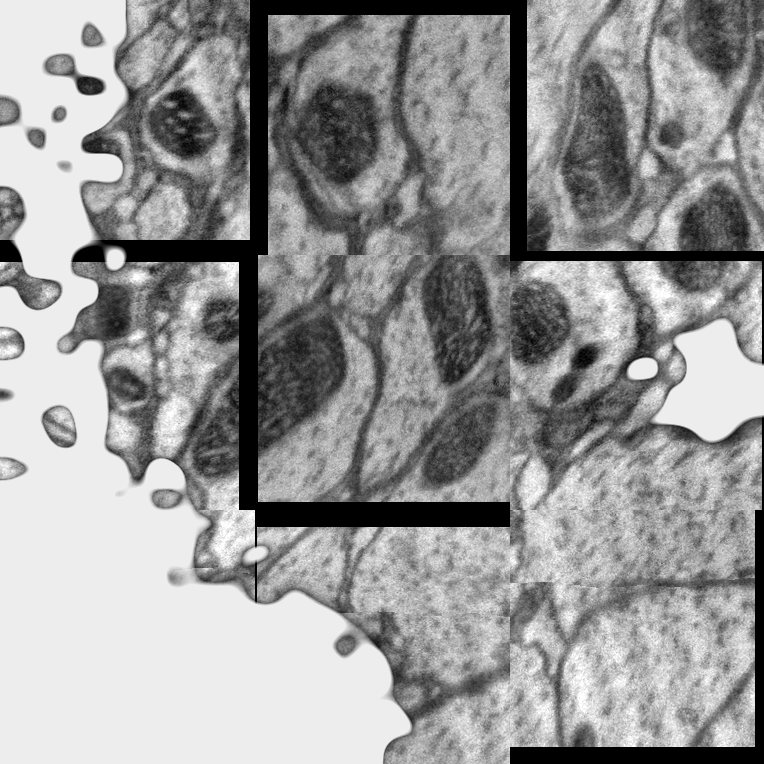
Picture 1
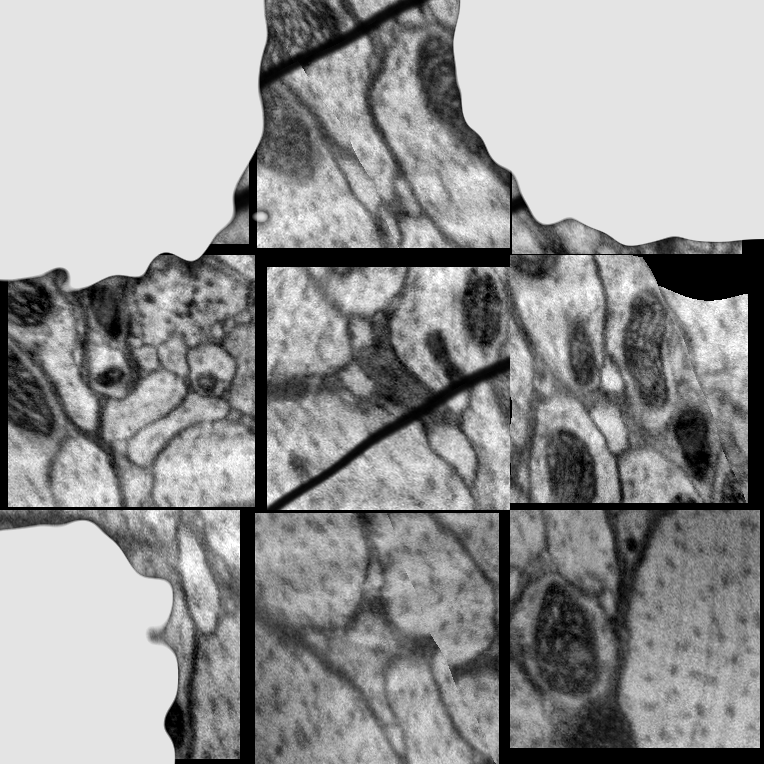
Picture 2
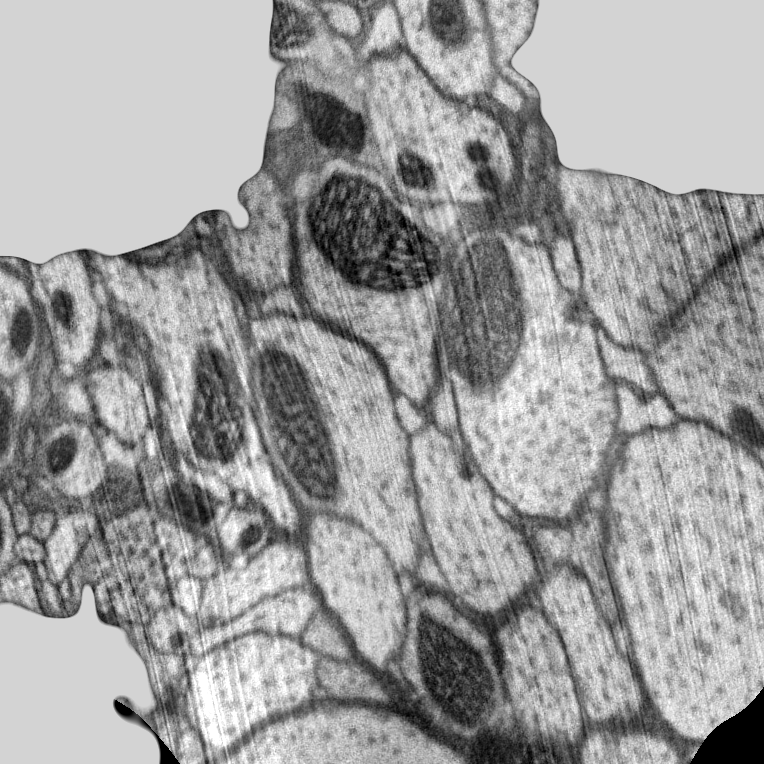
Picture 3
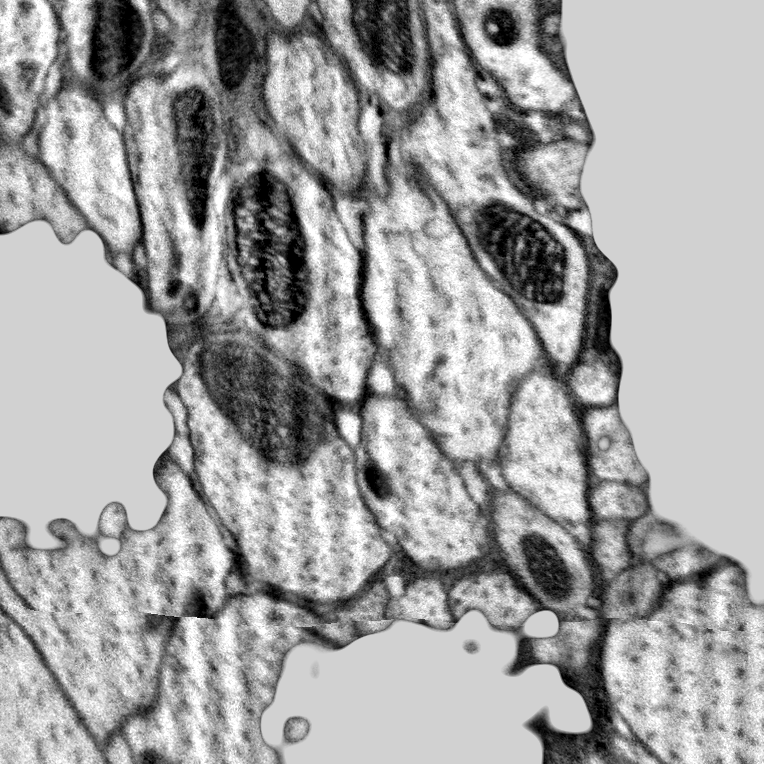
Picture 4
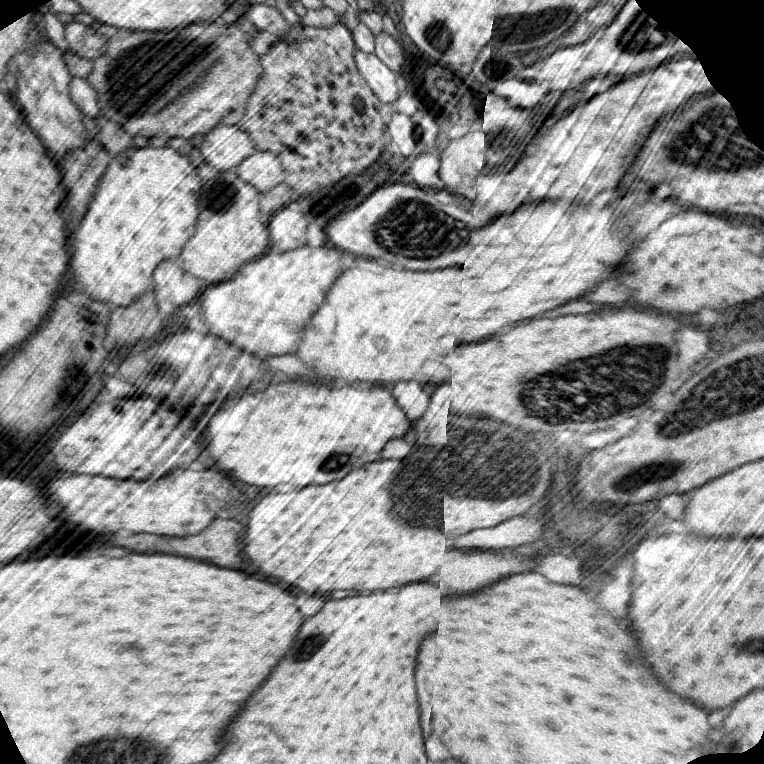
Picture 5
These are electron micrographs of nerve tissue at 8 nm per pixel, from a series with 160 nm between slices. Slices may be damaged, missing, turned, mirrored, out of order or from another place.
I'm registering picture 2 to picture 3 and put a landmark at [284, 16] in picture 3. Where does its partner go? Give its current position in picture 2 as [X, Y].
[641, 304]

